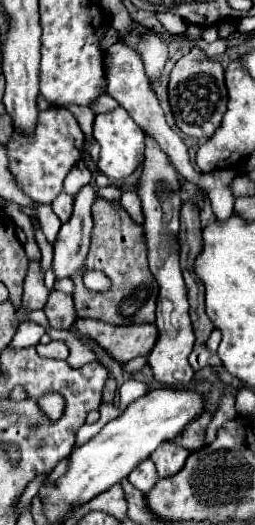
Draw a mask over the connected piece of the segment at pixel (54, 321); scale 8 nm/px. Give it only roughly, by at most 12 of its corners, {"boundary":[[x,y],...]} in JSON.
{"boundary":[[52,291],[44,313],[54,329],[76,319],[72,295]]}

